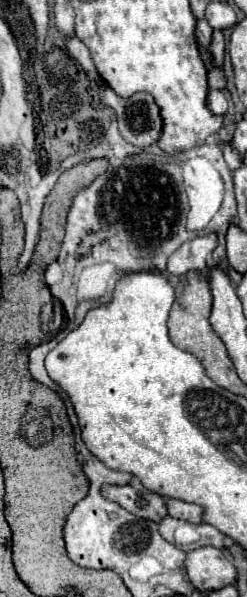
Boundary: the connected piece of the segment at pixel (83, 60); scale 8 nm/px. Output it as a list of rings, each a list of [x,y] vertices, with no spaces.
[[[68,37],[68,39],[66,39],[66,45],[68,45],[68,53],[70,53],[70,55],[82,65],[82,69],[86,71],[88,79],[92,79],[92,81],[98,83],[98,85],[104,85],[104,81],[100,79],[100,75],[98,75],[98,71],[96,71],[96,67],[94,67],[94,61],[92,61],[92,57],[90,57],[88,47],[86,47],[78,37]]]

